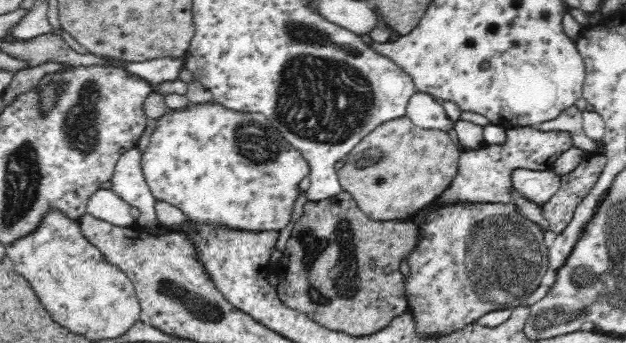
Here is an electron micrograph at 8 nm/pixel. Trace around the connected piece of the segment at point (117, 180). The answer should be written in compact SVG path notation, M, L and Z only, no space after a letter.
M139 142L133 144L131 148L127 148L117 164L115 164L115 172L111 176L111 190L125 202L129 202L129 206L135 206L141 210L139 216L139 226L143 228L153 228L159 226L157 224L157 212L155 212L155 198L147 186L143 168L141 168L141 146Z

